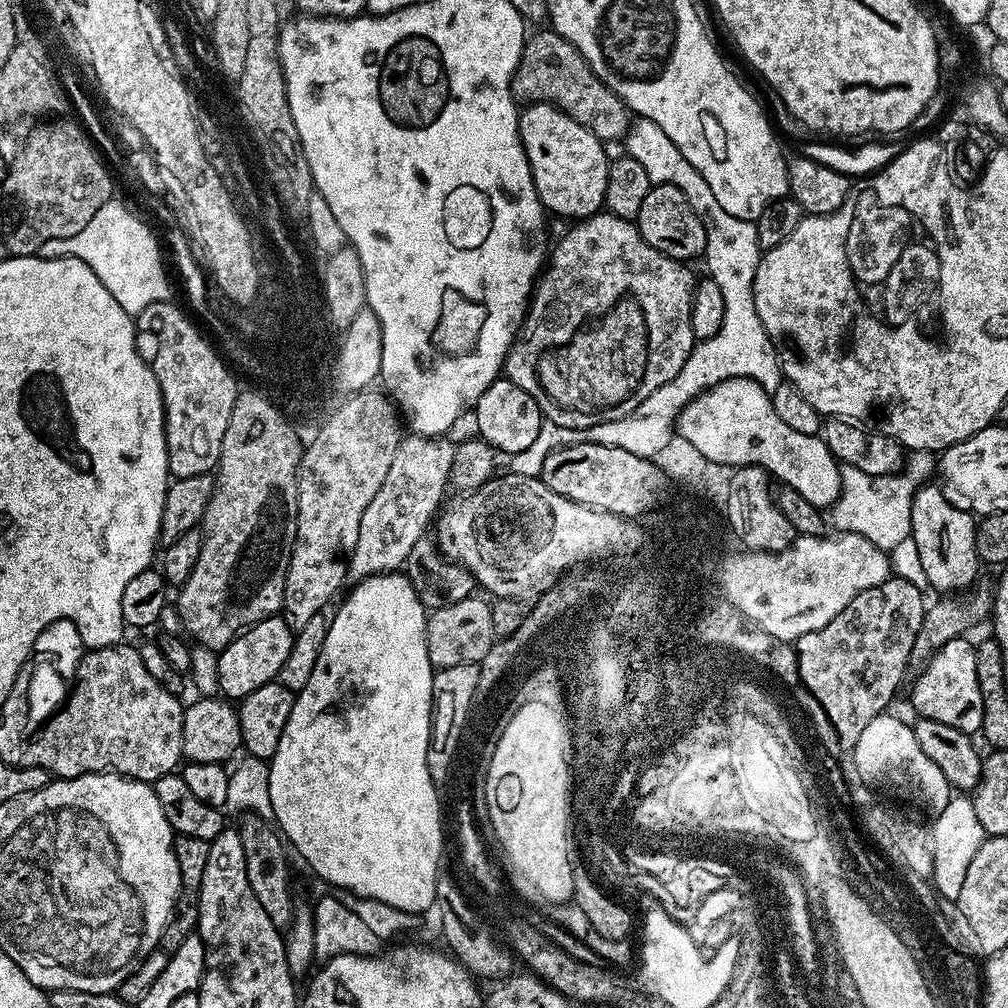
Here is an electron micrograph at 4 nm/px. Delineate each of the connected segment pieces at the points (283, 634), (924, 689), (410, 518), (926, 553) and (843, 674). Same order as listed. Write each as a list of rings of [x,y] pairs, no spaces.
[[[277,614],[258,622],[253,628],[247,628],[241,636],[236,636],[217,655],[218,682],[220,692],[229,701],[239,702],[258,686],[273,683],[282,670],[282,662],[290,655],[290,646],[294,630],[283,615]]]
[[[956,636],[946,646],[936,649],[925,668],[919,669],[916,685],[912,688],[912,704],[916,707],[916,716],[943,722],[962,730],[976,734],[984,727],[982,718],[982,690],[978,690],[978,662],[976,644],[964,636]]]
[[[408,434],[401,439],[394,466],[386,474],[386,482],[370,498],[362,526],[358,526],[358,542],[348,557],[348,580],[359,582],[367,576],[403,569],[414,542],[425,539],[434,517],[445,503],[444,490],[450,486],[456,444],[448,438]]]
[[[935,483],[928,484],[925,488],[924,485],[917,487],[912,503],[912,534],[910,540],[911,543],[916,543],[916,560],[920,563],[920,568],[924,571],[929,586],[937,588],[940,594],[959,594],[971,589],[977,583],[976,571],[982,568],[980,555],[976,552],[977,527],[977,517],[966,510],[958,510],[958,506],[946,502],[946,494],[942,494],[942,490]]]
[[[896,579],[862,590],[838,618],[794,642],[800,680],[821,704],[844,750],[854,747],[866,726],[887,709],[884,707],[895,698],[904,672],[909,671],[910,650],[914,650],[914,638],[922,626],[926,599],[914,581]]]

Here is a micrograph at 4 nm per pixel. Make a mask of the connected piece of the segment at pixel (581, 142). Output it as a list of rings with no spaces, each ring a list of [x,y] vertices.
[[[529,103],[528,108],[519,113],[520,141],[526,150],[526,158],[530,162],[530,170],[534,178],[534,186],[538,190],[538,198],[549,213],[557,212],[560,216],[576,216],[572,218],[587,218],[595,216],[604,208],[606,194],[606,178],[610,156],[604,153],[605,145],[586,126],[574,122],[565,112],[553,104]]]

